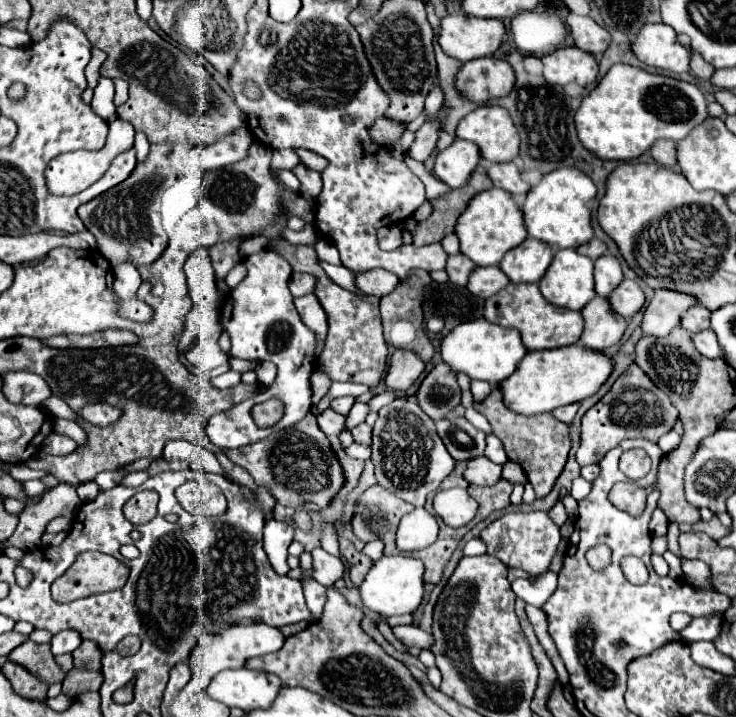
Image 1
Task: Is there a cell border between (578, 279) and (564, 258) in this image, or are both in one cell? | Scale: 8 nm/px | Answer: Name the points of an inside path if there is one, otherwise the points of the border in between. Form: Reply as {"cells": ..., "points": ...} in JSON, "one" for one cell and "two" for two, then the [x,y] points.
{"cells":"one","points":[[579,268]]}

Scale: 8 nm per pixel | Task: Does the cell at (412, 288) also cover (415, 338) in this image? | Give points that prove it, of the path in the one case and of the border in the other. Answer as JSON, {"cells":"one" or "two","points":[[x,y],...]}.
{"cells":"one","points":[[405,314],[416,323]]}

